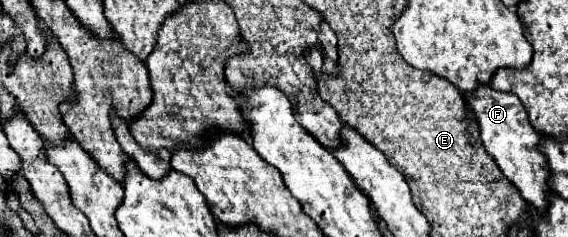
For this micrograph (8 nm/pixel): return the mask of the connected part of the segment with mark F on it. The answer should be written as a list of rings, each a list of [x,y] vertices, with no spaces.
[[[479,84],[473,92],[465,94],[465,104],[469,112],[475,116],[475,122],[479,126],[479,138],[485,150],[489,152],[489,156],[493,156],[501,172],[517,186],[521,196],[539,212],[545,212],[547,192],[549,192],[549,186],[547,186],[549,164],[547,164],[547,158],[537,150],[539,132],[527,120],[527,112],[521,100],[511,92],[497,92],[491,86]]]

